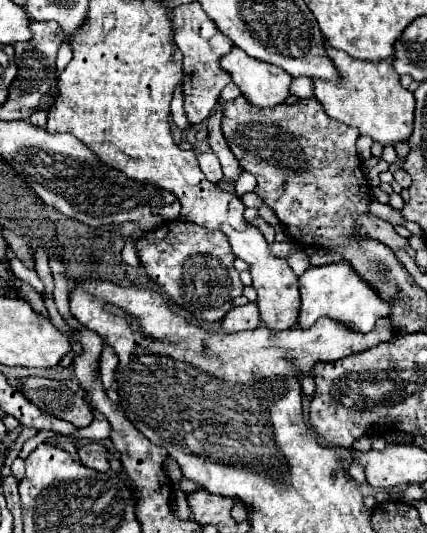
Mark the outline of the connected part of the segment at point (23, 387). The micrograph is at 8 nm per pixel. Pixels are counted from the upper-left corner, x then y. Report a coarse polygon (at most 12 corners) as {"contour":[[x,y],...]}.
{"contour":[[19,382],[21,394],[43,412],[85,428],[91,408],[63,382]]}

